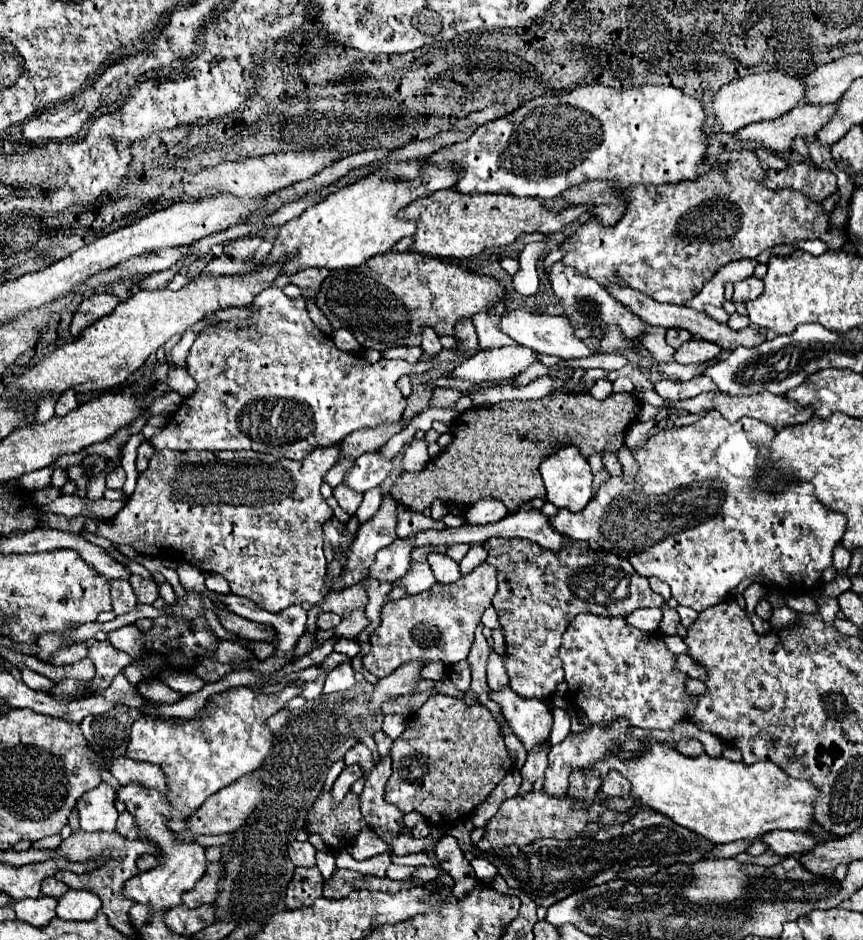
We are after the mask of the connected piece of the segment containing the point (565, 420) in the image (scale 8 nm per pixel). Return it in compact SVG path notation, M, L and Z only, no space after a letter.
M569 392L569 394L555 394L545 396L541 400L527 400L527 402L499 402L489 408L469 408L459 414L457 420L451 422L449 432L453 434L453 442L433 458L425 470L421 472L403 472L393 488L393 498L415 512L423 512L431 506L433 500L455 502L459 506L471 506L481 498L495 498L507 506L509 512L517 510L523 502L533 498L545 498L545 486L539 474L539 464L555 454L561 446L577 446L583 458L591 454L617 454L625 442L625 432L631 424L637 422L641 410L641 400L633 394L611 394L605 400L595 400L589 392Z

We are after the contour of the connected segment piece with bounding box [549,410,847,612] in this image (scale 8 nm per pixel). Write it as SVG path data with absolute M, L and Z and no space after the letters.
M711 410L695 424L673 426L649 436L647 444L633 452L639 462L635 480L611 476L581 512L563 508L549 518L549 524L573 540L597 540L605 552L627 556L641 576L657 576L667 582L673 598L697 612L719 604L743 578L769 580L783 596L813 594L821 588L821 572L831 566L833 548L845 534L847 518L823 506L811 482L795 480L785 484L781 492L761 492L761 458L769 458L773 438L775 428L763 422L741 418L731 424L717 410Z

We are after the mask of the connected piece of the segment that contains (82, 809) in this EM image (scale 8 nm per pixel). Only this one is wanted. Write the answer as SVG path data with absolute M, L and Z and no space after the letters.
M105 782L87 790L77 800L77 812L79 812L81 830L113 832L117 816L119 816L115 810L115 790Z

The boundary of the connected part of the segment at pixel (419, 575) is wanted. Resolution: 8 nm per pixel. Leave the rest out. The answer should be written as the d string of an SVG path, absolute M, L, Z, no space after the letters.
M411 560L407 574L403 578L395 580L393 586L401 586L407 592L407 596L411 596L411 594L419 594L419 592L429 590L435 583L436 579L431 572L431 566L426 561L413 562Z

